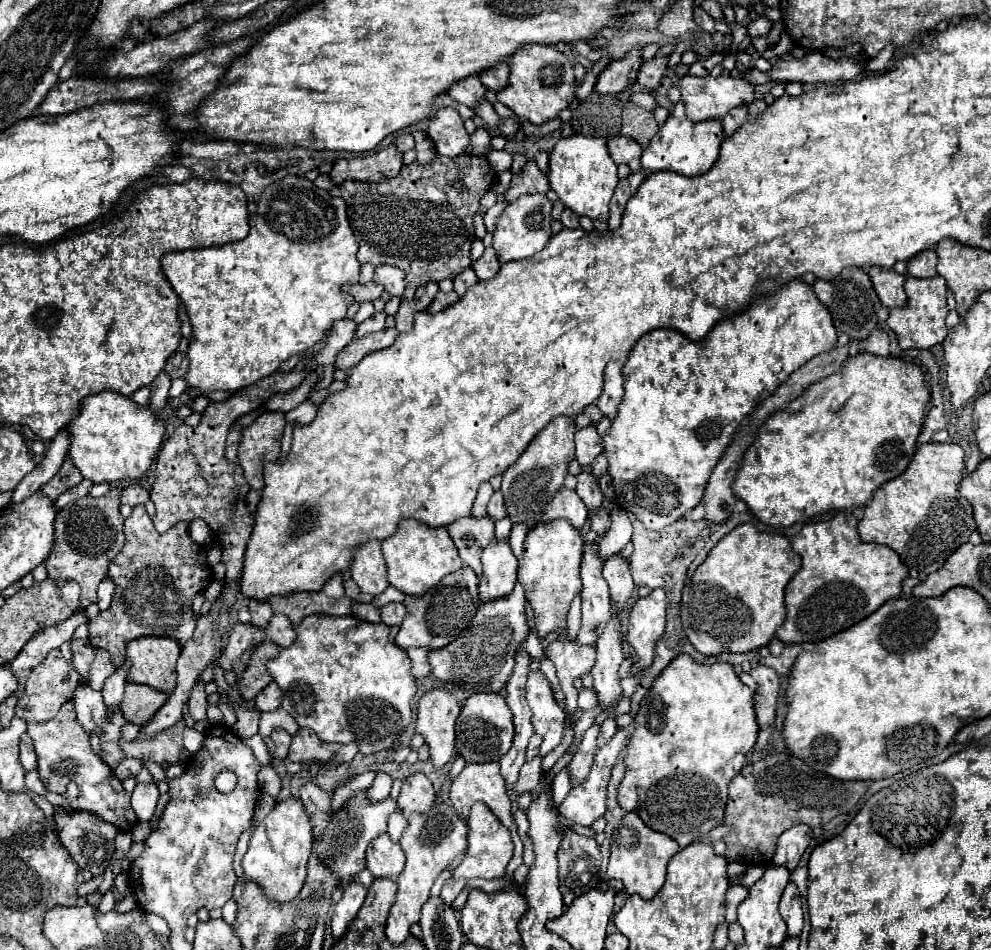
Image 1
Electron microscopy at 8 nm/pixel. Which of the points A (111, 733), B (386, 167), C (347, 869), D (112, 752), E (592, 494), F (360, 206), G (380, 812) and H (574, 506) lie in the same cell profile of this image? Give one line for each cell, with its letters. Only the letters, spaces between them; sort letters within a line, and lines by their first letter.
A
B
C G
D
E
F
H

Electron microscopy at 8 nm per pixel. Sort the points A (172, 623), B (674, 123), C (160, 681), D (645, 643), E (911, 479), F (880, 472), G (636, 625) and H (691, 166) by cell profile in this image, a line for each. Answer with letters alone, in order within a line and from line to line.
A
B H
C
D G
E
F

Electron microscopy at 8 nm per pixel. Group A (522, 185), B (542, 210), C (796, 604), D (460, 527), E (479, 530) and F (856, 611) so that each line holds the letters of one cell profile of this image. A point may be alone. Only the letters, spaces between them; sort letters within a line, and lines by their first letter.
A
B
C F
D E

